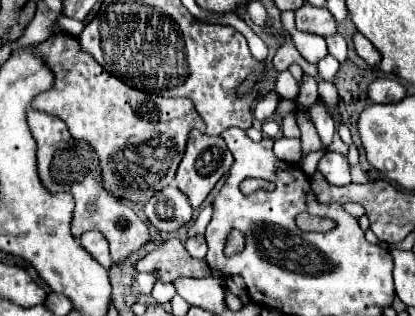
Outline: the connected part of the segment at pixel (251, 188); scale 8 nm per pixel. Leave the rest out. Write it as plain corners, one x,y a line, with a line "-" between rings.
246,178
240,184
240,190
244,195
250,195
258,189
272,191
274,188
275,185
273,183
258,178

